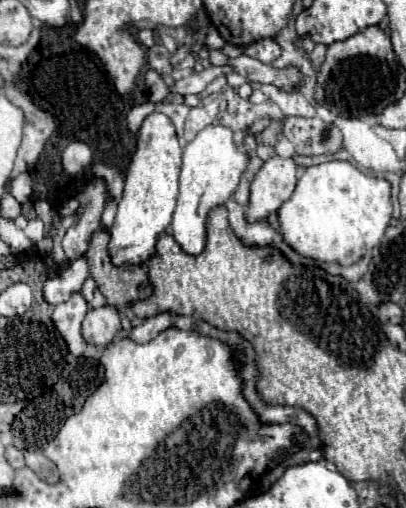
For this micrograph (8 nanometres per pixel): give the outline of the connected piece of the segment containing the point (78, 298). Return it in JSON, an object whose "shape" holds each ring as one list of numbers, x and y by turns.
{"shape":[[75,292,71,296,71,300,67,300,65,304,57,304,53,310,53,316,51,316,55,328,67,342,69,352,73,356,83,356,83,352,87,348,87,344,81,336,81,322,87,312,89,312,89,304,85,302,81,292]]}

